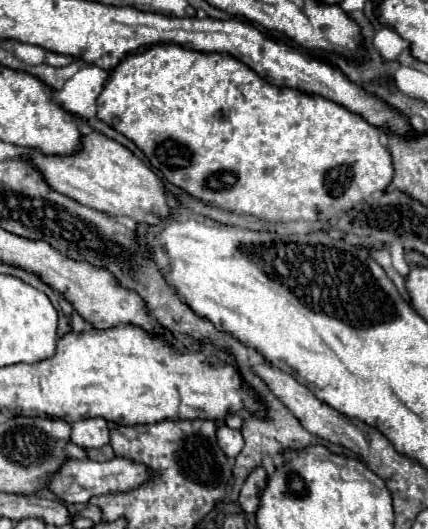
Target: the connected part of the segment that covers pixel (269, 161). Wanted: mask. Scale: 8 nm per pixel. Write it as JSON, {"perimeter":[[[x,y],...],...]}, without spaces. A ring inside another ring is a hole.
{"perimeter":[[[156,44],[150,46],[146,52],[126,56],[114,70],[112,78],[106,82],[102,94],[98,96],[98,118],[112,126],[116,132],[130,138],[150,160],[150,164],[174,186],[182,188],[190,196],[198,198],[204,204],[212,204],[230,212],[244,212],[252,214],[256,218],[264,218],[270,222],[290,222],[290,220],[330,220],[336,218],[340,212],[346,212],[354,208],[358,202],[366,200],[376,190],[388,188],[394,166],[390,164],[390,150],[380,144],[380,130],[372,124],[368,124],[362,116],[346,110],[342,104],[336,104],[332,100],[326,100],[316,94],[306,94],[294,88],[280,88],[264,78],[260,78],[252,68],[248,68],[244,62],[230,54],[218,54],[218,52],[196,52],[188,50],[176,44]]]}

